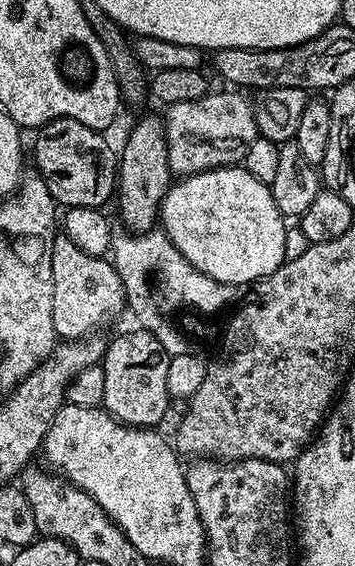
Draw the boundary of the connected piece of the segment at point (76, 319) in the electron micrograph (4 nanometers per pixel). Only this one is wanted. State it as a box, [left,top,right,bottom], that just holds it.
[51,233,125,340]

